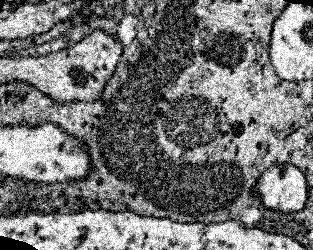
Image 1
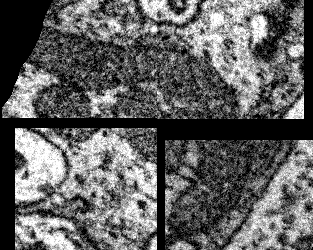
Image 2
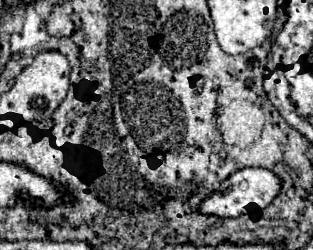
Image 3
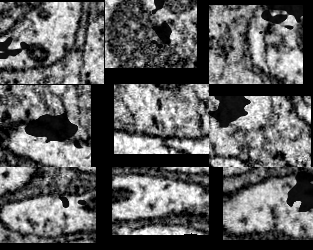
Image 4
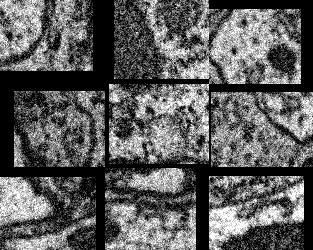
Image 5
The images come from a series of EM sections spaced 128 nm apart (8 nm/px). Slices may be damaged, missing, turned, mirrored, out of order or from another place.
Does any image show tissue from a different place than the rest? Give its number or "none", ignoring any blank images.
none

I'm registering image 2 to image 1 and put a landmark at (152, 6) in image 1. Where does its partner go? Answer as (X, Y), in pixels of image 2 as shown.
(82, 30)

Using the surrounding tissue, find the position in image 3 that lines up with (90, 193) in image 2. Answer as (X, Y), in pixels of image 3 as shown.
(246, 87)

